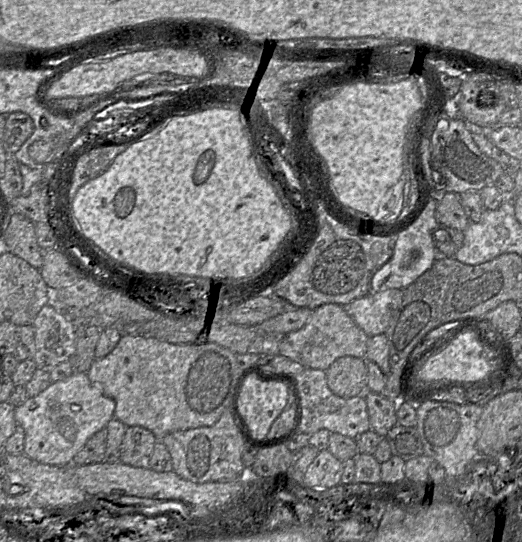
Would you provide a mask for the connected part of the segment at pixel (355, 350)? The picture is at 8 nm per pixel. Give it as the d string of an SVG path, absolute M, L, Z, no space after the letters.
M329 303L312 311L309 321L300 329L281 338L279 354L306 368L326 370L336 359L343 356L364 358L367 351L366 333L354 322L345 306Z

